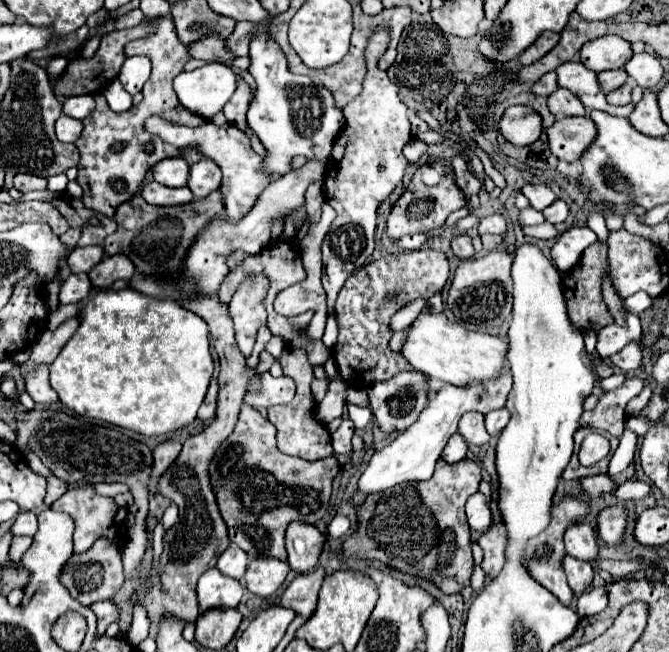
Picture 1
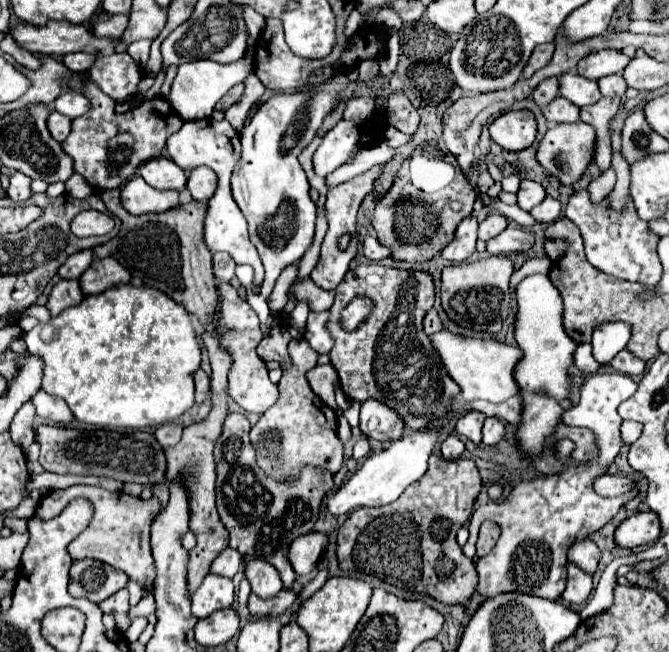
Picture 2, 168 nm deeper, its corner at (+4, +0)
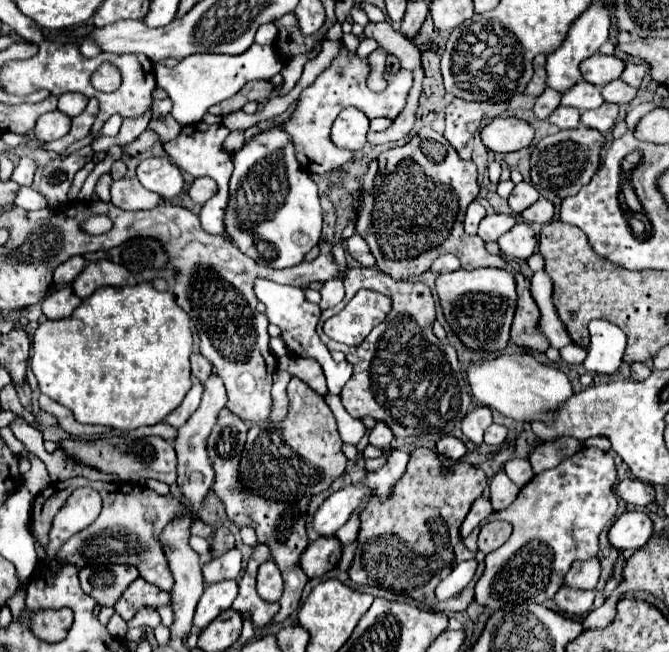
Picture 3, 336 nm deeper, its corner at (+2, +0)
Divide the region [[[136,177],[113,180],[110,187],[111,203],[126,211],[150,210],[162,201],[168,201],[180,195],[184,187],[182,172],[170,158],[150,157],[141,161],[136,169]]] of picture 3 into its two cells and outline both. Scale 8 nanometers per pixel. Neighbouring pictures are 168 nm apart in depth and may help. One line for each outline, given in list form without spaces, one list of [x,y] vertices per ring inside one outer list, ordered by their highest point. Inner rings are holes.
[[[150,157],[141,161],[136,170],[141,185],[160,195],[165,202],[177,197],[183,190],[182,172],[170,158]]]
[[[136,177],[113,180],[110,187],[111,203],[126,211],[150,210],[160,204],[160,195],[148,191]]]

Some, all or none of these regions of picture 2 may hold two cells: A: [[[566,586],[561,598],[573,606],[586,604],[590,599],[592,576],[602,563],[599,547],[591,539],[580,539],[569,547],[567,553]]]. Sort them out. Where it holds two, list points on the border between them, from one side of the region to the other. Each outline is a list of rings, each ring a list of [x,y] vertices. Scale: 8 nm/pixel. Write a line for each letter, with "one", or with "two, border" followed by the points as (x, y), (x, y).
A: two, border (568, 562), (570, 561), (578, 565), (592, 575)

